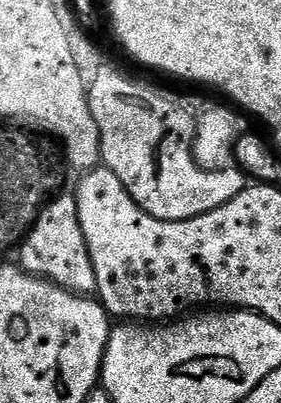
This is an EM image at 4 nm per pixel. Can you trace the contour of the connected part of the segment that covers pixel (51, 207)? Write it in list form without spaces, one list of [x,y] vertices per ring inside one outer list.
[[[58,195],[44,206],[30,232],[21,242],[22,258],[20,264],[27,273],[53,281],[62,289],[71,289],[73,293],[83,295],[97,294],[96,271],[92,267],[90,252],[80,227],[80,215],[73,196]]]

